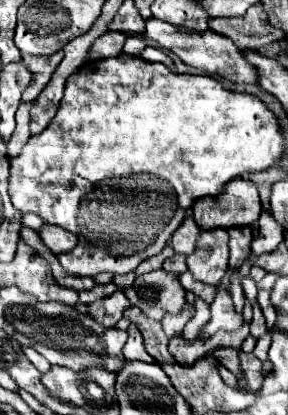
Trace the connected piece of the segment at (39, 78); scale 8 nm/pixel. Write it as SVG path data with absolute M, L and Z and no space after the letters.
M61 50L55 52L53 56L31 56L31 54L23 54L23 62L25 62L27 70L33 74L31 84L23 92L23 102L35 100L41 94L41 90L51 80L51 74L55 72L55 68L57 68L57 64L61 60L63 60L63 52Z

